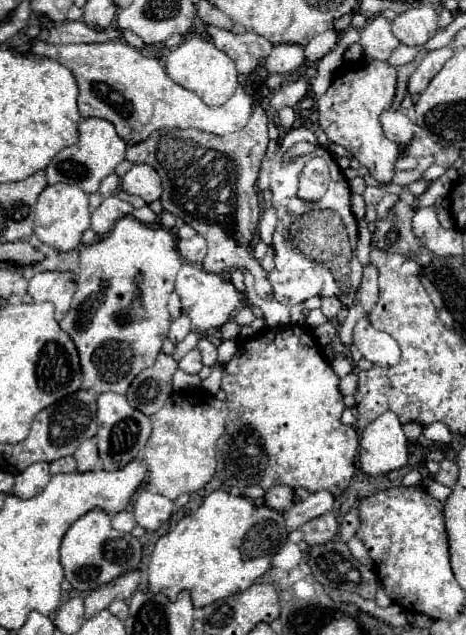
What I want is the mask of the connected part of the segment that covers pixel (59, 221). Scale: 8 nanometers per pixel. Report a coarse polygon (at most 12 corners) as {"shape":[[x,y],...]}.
{"shape":[[47,186],[33,232],[55,250],[81,246],[89,228],[87,194]]}

